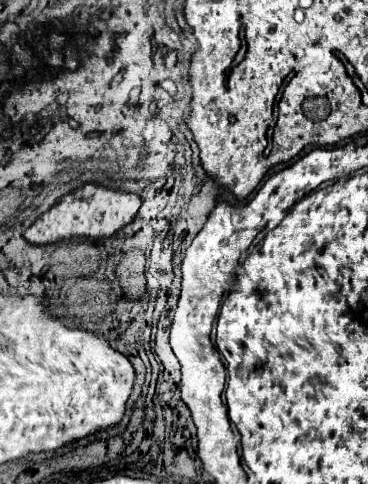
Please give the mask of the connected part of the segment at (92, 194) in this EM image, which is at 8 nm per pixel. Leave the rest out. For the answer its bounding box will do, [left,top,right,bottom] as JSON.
[24,185,142,245]

